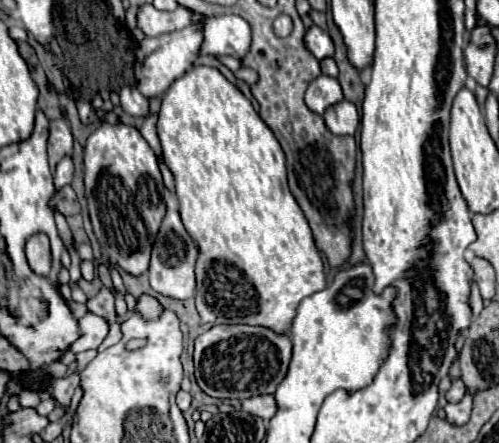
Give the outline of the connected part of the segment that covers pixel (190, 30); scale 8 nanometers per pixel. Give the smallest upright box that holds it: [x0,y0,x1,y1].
[135,24,201,98]

